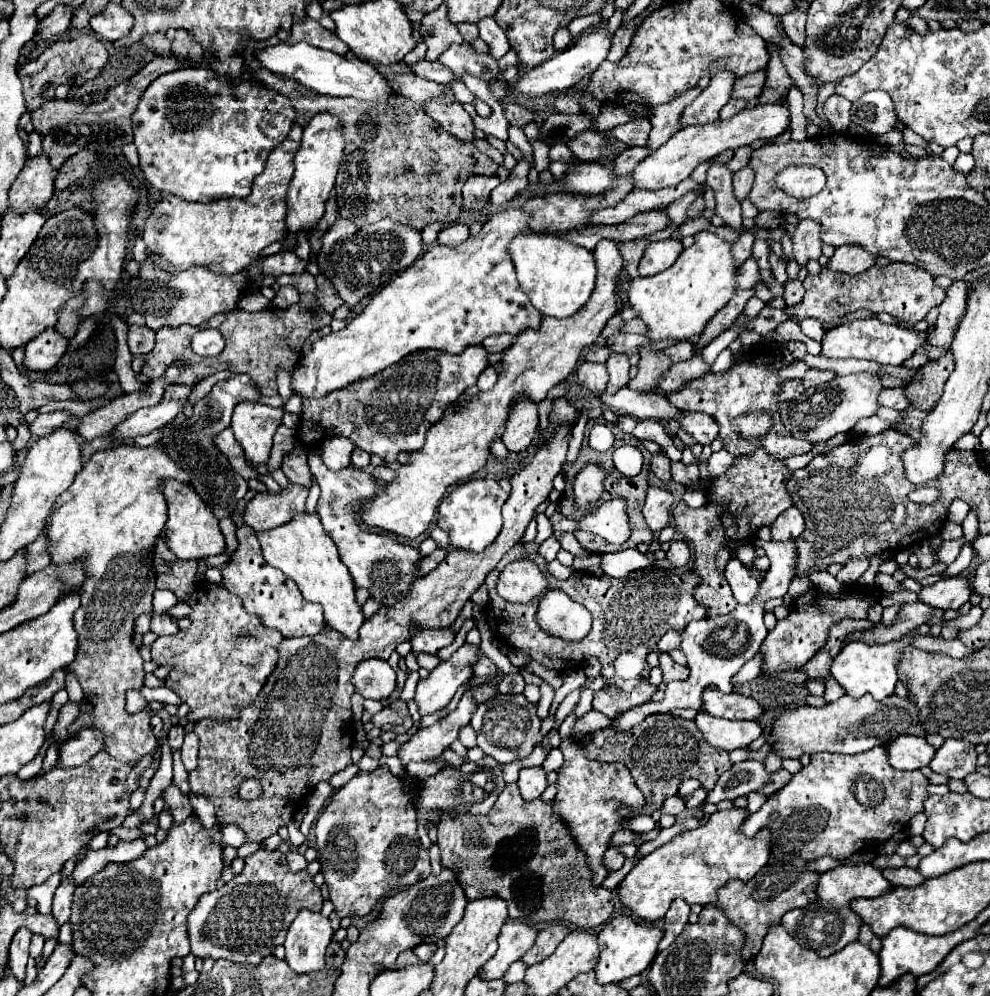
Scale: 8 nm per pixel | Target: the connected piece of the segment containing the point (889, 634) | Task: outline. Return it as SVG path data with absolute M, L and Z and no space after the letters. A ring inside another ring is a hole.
M920 600L912 602L912 604L902 604L900 608L900 614L896 618L896 622L886 628L886 626L878 626L878 628L872 628L872 630L866 630L866 632L872 632L872 636L878 636L878 642L890 642L890 640L896 640L900 636L904 636L908 630L920 626L920 624L926 624L932 620L932 616L938 614L938 608L932 608Z

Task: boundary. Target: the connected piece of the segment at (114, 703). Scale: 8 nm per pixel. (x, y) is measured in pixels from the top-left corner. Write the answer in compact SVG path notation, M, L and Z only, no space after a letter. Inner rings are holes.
M160 442L148 448L140 448L136 444L120 444L116 448L96 452L76 474L72 486L58 496L50 514L50 524L46 524L46 536L50 540L48 552L52 554L52 562L62 564L82 558L86 564L86 582L80 588L82 604L74 614L74 626L80 636L80 646L74 662L68 668L76 672L86 700L96 708L96 720L92 726L106 732L104 750L120 762L138 762L142 756L150 754L156 748L156 738L150 730L151 716L146 711L128 714L124 708L124 692L144 686L144 660L138 648L132 644L132 630L136 616L152 610L156 576L148 552L166 524L168 508L160 486L164 480L170 478L184 484L190 482L190 474L168 456L166 446Z

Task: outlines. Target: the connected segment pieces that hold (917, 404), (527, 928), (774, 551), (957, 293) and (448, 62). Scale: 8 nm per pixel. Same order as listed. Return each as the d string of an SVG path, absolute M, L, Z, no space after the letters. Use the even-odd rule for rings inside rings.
M948 350L944 356L926 362L922 368L924 368L922 374L912 380L912 384L906 388L906 392L910 392L910 396L914 396L914 408L930 412L942 396L946 378L954 370L954 356Z
M508 920L508 924L502 926L502 932L498 936L498 952L486 962L486 968L482 968L478 976L486 980L502 978L510 964L520 960L532 948L536 936L538 930L534 926Z
M754 538L752 543L754 547L764 548L766 556L770 558L770 568L766 572L766 578L762 582L758 598L762 598L762 600L768 600L774 596L782 598L788 592L792 578L796 576L798 552L796 552L794 540L764 542L759 538Z
M958 280L950 288L946 288L946 298L938 306L940 314L936 320L936 328L926 338L926 342L930 346L934 346L934 348L948 348L950 346L950 342L956 336L956 328L960 324L960 318L964 316L966 292L968 292L968 284L964 280Z
M468 42L452 44L438 58L440 64L450 68L456 76L472 74L482 80L494 80L498 76L498 62L490 54L476 54Z

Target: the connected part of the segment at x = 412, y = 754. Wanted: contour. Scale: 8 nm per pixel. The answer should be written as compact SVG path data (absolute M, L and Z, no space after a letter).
M496 678L488 680L488 682L480 682L480 684L472 684L462 700L458 702L458 708L452 710L448 716L444 716L442 720L438 720L436 724L428 726L428 728L420 728L406 744L402 744L402 748L398 750L398 758L402 760L402 766L406 766L410 760L414 762L422 762L422 760L432 760L434 756L442 754L444 748L448 748L454 740L458 740L458 732L470 724L472 714L478 708L478 702L474 698L476 690L482 686L496 686Z

